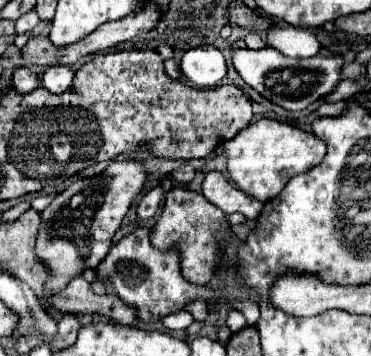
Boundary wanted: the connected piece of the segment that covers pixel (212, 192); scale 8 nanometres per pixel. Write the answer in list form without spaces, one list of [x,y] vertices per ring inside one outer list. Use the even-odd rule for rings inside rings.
[[[209,172],[203,180],[203,196],[213,202],[217,208],[221,208],[225,214],[233,214],[233,212],[241,212],[247,218],[255,220],[261,210],[263,204],[259,200],[255,200],[253,196],[241,192],[239,188],[235,188],[221,172]]]

